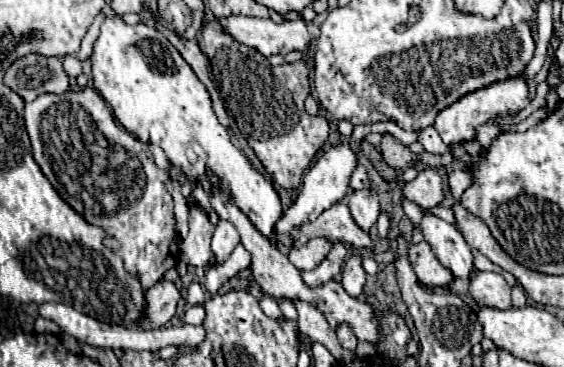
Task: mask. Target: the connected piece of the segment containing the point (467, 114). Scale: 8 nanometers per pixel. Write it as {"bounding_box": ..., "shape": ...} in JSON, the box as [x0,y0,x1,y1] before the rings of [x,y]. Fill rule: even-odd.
{"bounding_box":[435,78,529,146],"shape":[[[511,78],[511,80],[501,80],[495,82],[483,90],[471,92],[467,96],[463,96],[461,100],[457,100],[455,104],[451,104],[449,108],[445,108],[443,112],[439,112],[437,120],[435,120],[435,130],[439,132],[439,136],[443,138],[443,142],[447,146],[451,144],[463,144],[469,140],[477,138],[477,126],[495,120],[497,116],[505,116],[505,114],[517,114],[521,112],[525,106],[529,106],[529,92],[527,92],[527,84],[525,78]]]}

